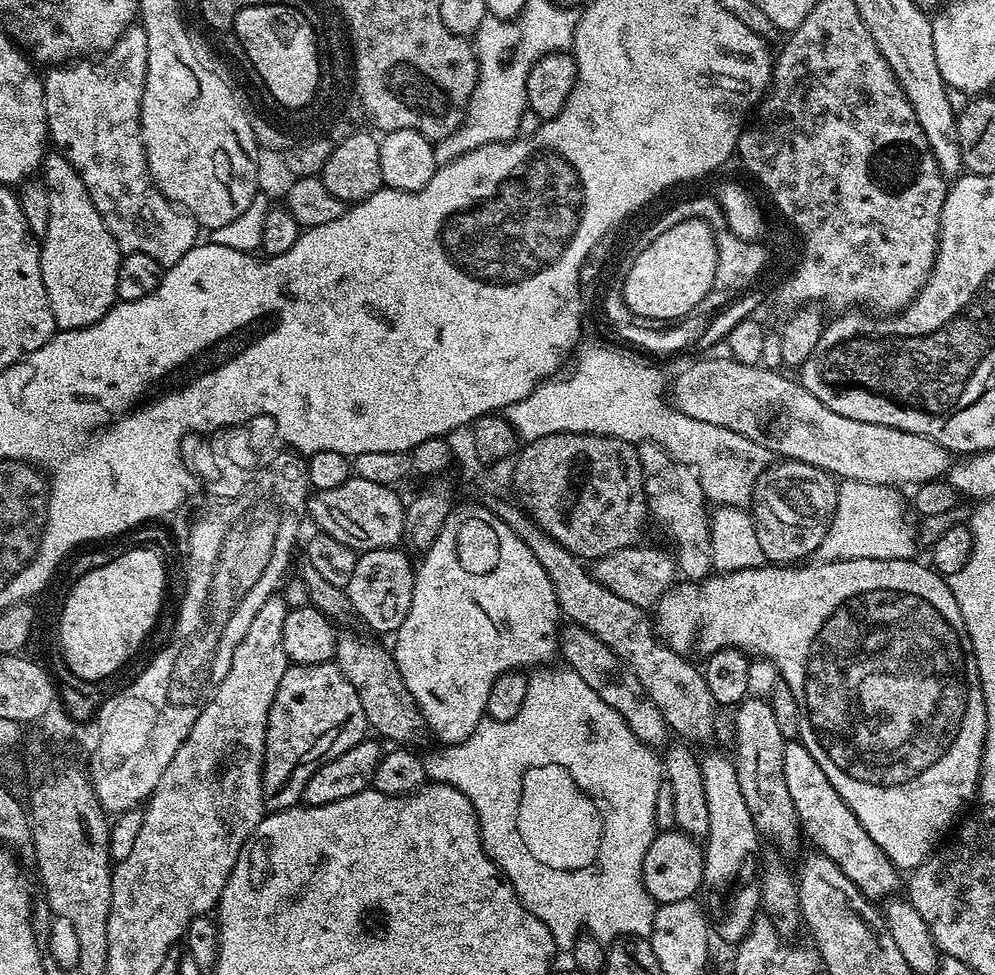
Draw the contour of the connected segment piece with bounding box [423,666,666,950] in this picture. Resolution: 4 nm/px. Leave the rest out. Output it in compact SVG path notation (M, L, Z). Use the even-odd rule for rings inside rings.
M540 666L528 676L528 689L526 699L522 701L522 710L510 718L510 722L498 722L487 718L480 721L480 725L474 730L470 738L466 738L461 744L449 744L444 752L432 752L423 757L424 770L427 779L432 782L452 784L470 802L476 811L482 846L490 859L500 867L506 879L512 883L512 889L518 894L522 906L534 914L550 930L557 949L571 949L577 936L582 930L596 937L601 942L611 942L621 938L648 938L652 934L654 914L658 907L652 895L646 890L642 878L642 862L646 858L646 850L650 850L650 842L656 837L657 826L654 822L654 802L658 802L658 786L665 783L664 765L661 757L647 744L643 744L630 730L630 726L572 668L559 666Z

